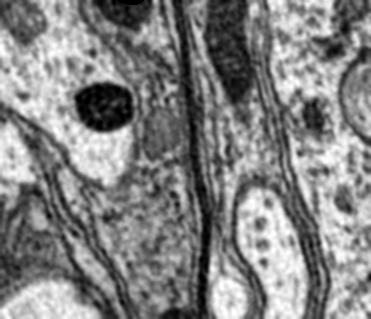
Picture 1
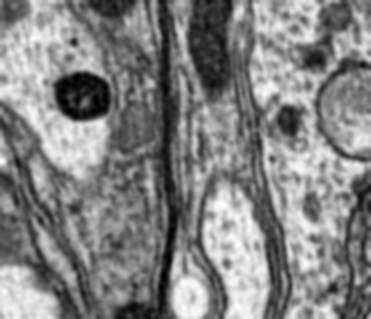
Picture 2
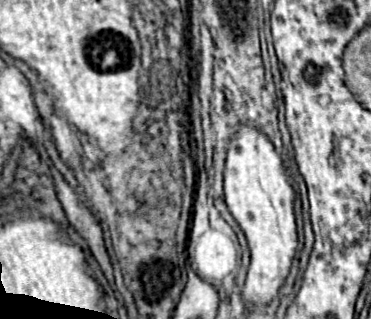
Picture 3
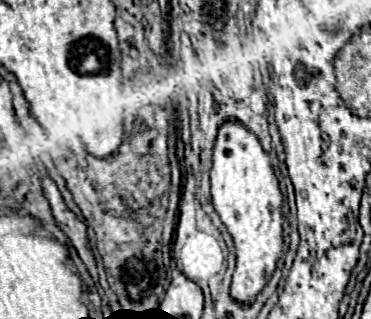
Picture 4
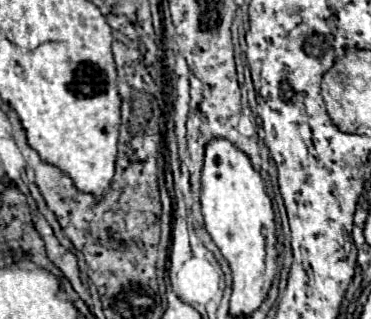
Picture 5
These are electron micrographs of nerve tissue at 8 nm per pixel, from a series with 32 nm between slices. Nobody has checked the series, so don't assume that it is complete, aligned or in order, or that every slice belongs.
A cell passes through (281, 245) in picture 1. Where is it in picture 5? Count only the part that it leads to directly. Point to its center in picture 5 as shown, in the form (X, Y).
(239, 216)

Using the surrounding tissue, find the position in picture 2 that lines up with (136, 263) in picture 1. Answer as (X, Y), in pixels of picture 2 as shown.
(100, 255)

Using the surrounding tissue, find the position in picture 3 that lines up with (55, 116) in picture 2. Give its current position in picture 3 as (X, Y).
(80, 72)

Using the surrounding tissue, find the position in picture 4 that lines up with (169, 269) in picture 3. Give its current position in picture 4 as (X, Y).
(154, 269)

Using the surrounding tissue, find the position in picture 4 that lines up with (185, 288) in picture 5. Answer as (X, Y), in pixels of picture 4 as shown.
(189, 262)

